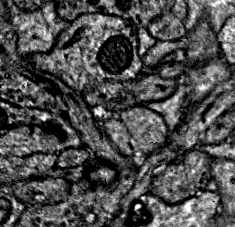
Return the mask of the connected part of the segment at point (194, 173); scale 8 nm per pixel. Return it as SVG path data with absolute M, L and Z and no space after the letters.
M198 146L167 163L152 177L148 193L168 204L181 202L201 190L211 176L212 158Z

